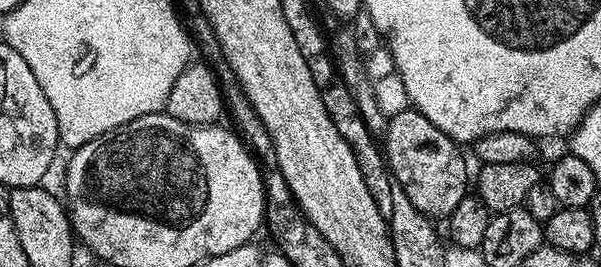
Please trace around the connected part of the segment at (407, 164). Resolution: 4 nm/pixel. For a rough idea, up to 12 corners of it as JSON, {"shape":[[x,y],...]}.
{"shape":[[389,115],[385,161],[420,213],[449,219],[466,158],[428,116]]}

